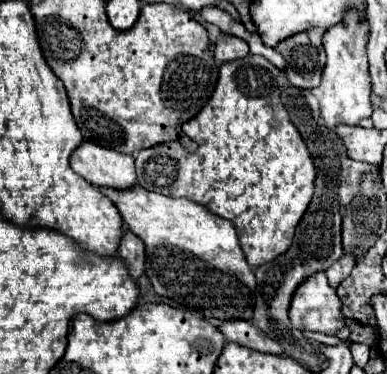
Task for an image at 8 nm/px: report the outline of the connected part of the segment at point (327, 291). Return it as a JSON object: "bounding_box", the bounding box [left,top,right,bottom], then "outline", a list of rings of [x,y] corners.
{"bounding_box":[289,273,343,335],"outline":[[[317,273],[313,279],[307,279],[293,295],[291,301],[291,309],[289,309],[289,319],[293,323],[293,327],[301,329],[301,331],[319,331],[325,335],[337,335],[343,327],[343,313],[341,313],[341,299],[337,297],[335,289],[327,283],[325,273]]]}

